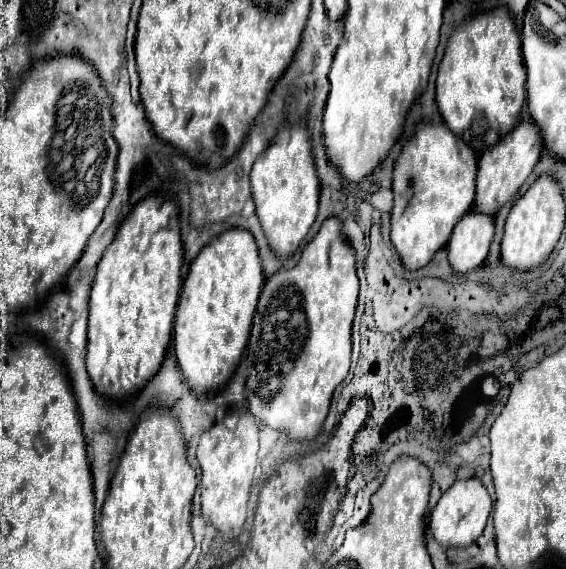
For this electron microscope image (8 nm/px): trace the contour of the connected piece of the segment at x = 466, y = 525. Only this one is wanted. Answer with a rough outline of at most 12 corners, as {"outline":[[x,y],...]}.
{"outline":[[479,479],[451,485],[429,515],[443,547],[483,533],[491,497]]}

